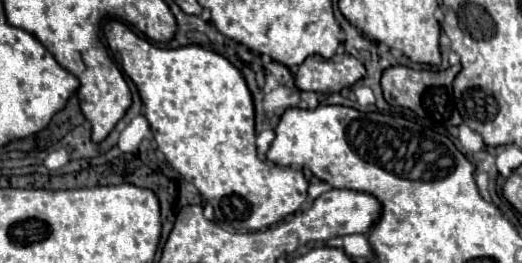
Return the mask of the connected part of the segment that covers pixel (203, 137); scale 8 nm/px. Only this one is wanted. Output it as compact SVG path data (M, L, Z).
M112 19L104 25L104 39L112 51L112 55L118 55L118 63L120 67L124 69L124 73L134 81L134 85L138 87L138 93L142 97L142 103L144 103L144 117L148 119L150 123L150 129L154 133L154 139L158 143L158 149L166 155L168 163L190 183L194 183L198 187L198 191L202 193L202 197L206 201L210 201L214 205L214 213L216 213L216 221L224 227L230 227L234 231L260 231L264 227L270 227L270 225L276 225L280 223L286 215L290 213L296 213L302 203L306 201L308 197L308 181L304 177L304 173L300 169L272 169L272 165L268 161L260 161L258 159L258 151L256 151L256 131L254 131L254 101L252 101L252 93L246 85L246 79L244 75L240 73L238 67L234 67L226 57L222 57L220 53L214 53L214 51L208 51L200 45L184 45L184 47L178 47L178 49L162 49L162 47L156 47L152 45L150 41L138 37L132 29L128 29L122 21L118 19Z

